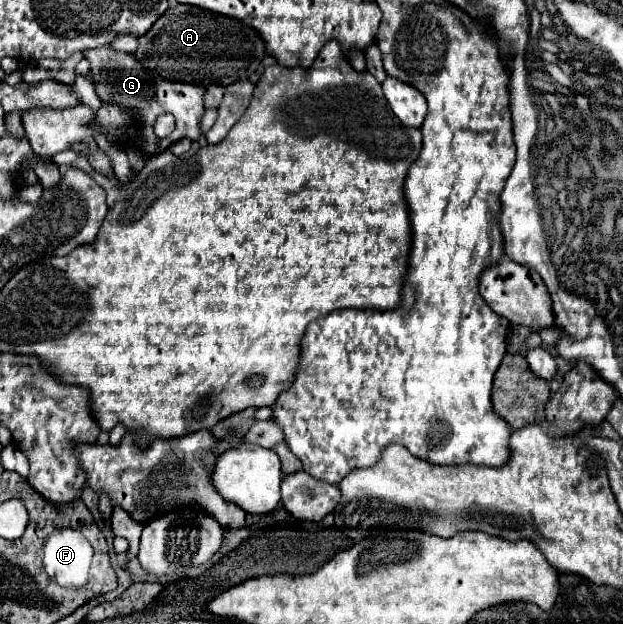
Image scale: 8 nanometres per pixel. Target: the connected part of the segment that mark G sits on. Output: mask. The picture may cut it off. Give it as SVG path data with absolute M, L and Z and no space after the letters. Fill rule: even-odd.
M112 46L96 48L96 50L86 50L84 58L90 60L90 78L96 86L96 94L104 104L116 104L120 108L130 108L136 112L136 122L138 122L138 134L130 134L130 138L142 138L140 150L146 156L156 156L164 152L170 144L178 142L180 138L190 138L196 140L200 138L198 122L204 114L204 88L176 82L176 80L164 80L162 76L152 76L132 54L128 52L118 52ZM170 112L176 118L176 128L170 136L158 138L152 130L152 124L158 114Z

